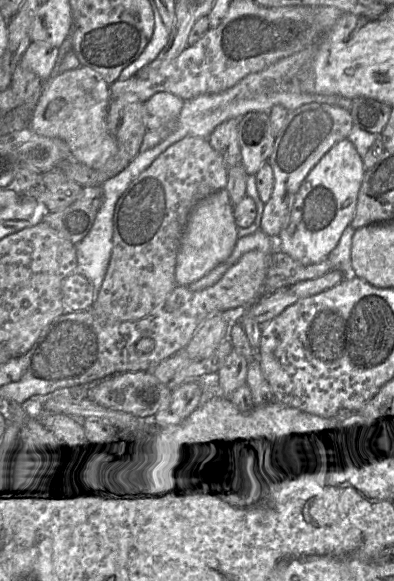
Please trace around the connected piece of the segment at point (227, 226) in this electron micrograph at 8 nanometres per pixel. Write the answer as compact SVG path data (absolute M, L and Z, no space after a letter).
M223 189L199 201L191 209L176 259L176 285L187 287L231 255L238 240L233 208L228 192Z

